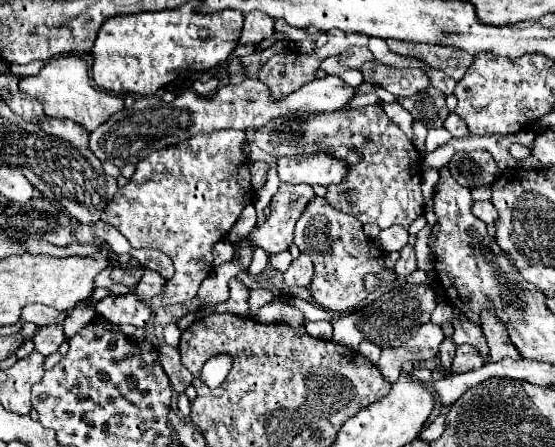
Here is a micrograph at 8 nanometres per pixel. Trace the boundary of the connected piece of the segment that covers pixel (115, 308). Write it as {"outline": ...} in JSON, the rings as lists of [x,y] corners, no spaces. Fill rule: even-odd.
{"outline":[[[133,292],[125,296],[107,296],[103,300],[87,298],[87,302],[81,302],[85,306],[93,306],[97,316],[103,316],[109,322],[117,324],[133,324],[133,326],[145,326],[149,322],[151,310],[145,302],[141,302]]]}

